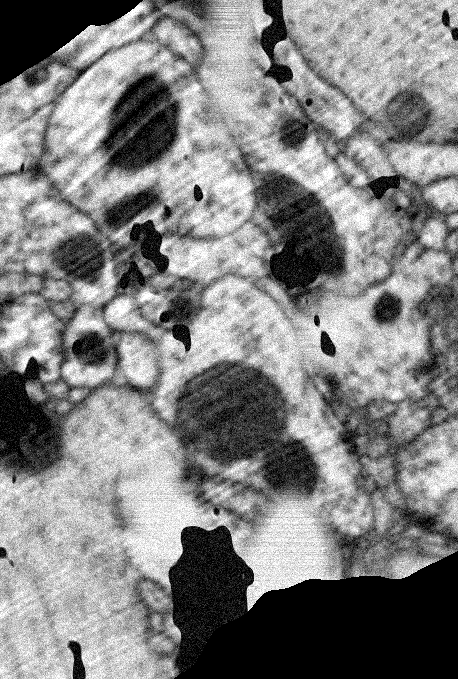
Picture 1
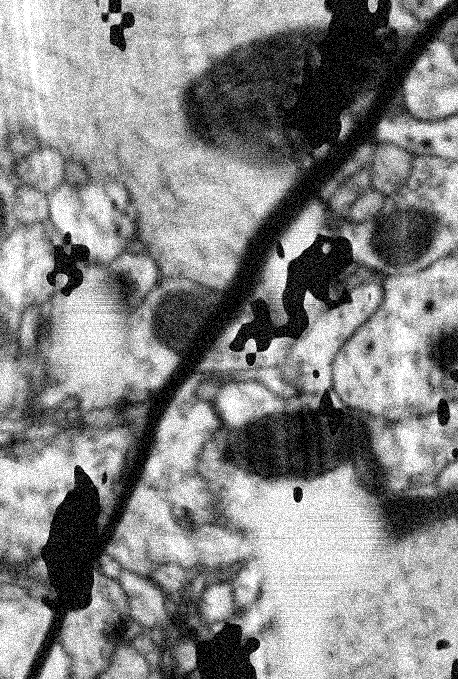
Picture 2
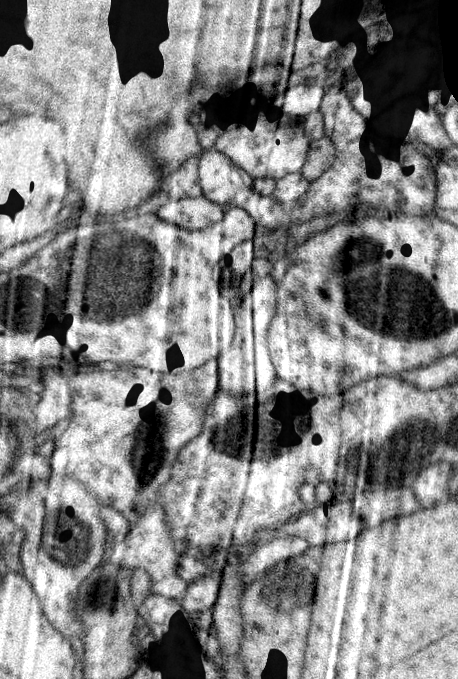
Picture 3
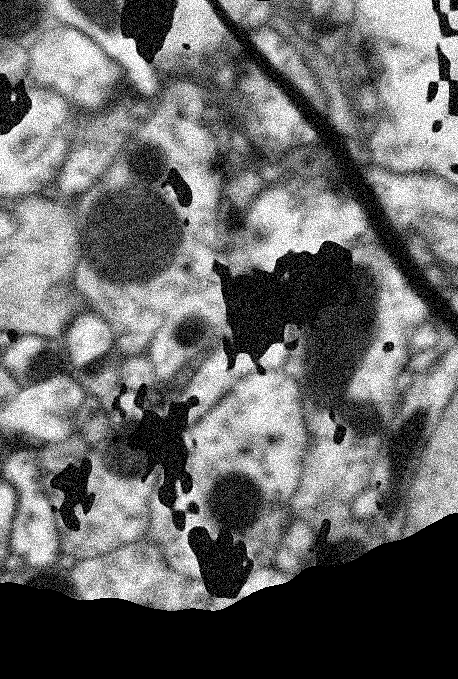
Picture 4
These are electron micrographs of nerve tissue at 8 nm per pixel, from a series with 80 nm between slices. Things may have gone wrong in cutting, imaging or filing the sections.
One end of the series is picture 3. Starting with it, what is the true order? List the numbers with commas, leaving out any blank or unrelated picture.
3, 1, 4, 2

